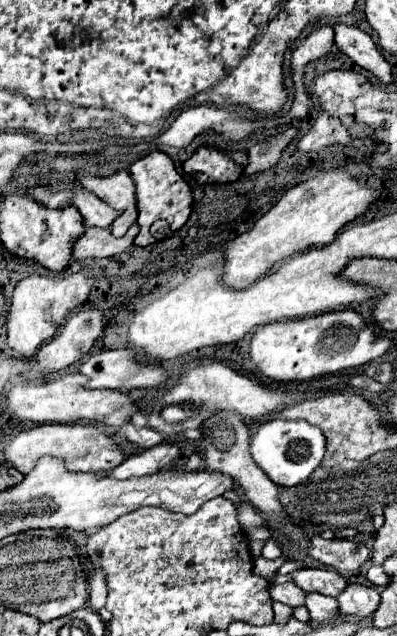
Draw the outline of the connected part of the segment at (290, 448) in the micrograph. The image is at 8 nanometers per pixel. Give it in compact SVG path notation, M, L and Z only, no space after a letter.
M272 418L264 422L258 432L250 440L250 454L258 468L274 480L274 484L282 488L292 488L310 478L310 474L320 466L322 456L326 450L326 440L324 434L312 426L306 424L304 420L282 420L282 418Z

